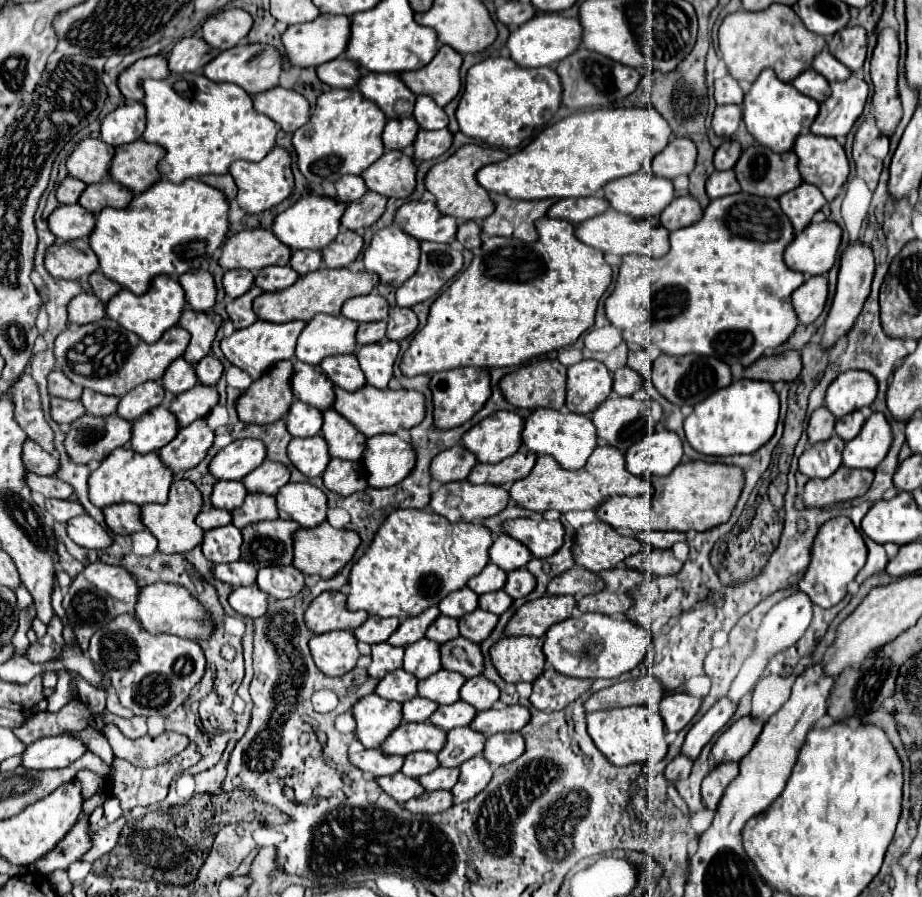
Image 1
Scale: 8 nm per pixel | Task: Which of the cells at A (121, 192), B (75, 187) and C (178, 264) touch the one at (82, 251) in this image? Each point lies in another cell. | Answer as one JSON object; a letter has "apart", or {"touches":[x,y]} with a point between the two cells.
{"A":"apart","B":"apart","C":{"touches":[94,252]}}

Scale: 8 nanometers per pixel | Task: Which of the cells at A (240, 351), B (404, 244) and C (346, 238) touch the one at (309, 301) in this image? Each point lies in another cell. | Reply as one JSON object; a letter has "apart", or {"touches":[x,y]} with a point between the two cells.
{"A":{"touches":[284,321]},"B":{"touches":[375,273]},"C":{"touches":[335,267]}}

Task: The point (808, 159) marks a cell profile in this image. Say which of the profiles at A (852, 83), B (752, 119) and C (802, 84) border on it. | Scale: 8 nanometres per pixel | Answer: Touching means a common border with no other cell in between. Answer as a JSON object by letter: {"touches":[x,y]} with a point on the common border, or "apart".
{"A":{"touches":[824,135]},"B":{"touches":[797,136]},"C":"apart"}

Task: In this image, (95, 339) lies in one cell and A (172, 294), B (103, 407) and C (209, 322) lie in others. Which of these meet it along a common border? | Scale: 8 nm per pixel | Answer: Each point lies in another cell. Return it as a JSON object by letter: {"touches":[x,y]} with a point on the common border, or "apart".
{"A":{"touches":[138,335]},"B":{"touches":[101,393]},"C":{"touches":[189,335]}}

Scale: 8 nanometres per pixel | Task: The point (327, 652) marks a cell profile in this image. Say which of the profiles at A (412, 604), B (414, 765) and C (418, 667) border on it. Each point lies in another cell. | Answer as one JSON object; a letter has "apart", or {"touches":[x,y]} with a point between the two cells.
{"A":"apart","B":"apart","C":"apart"}

